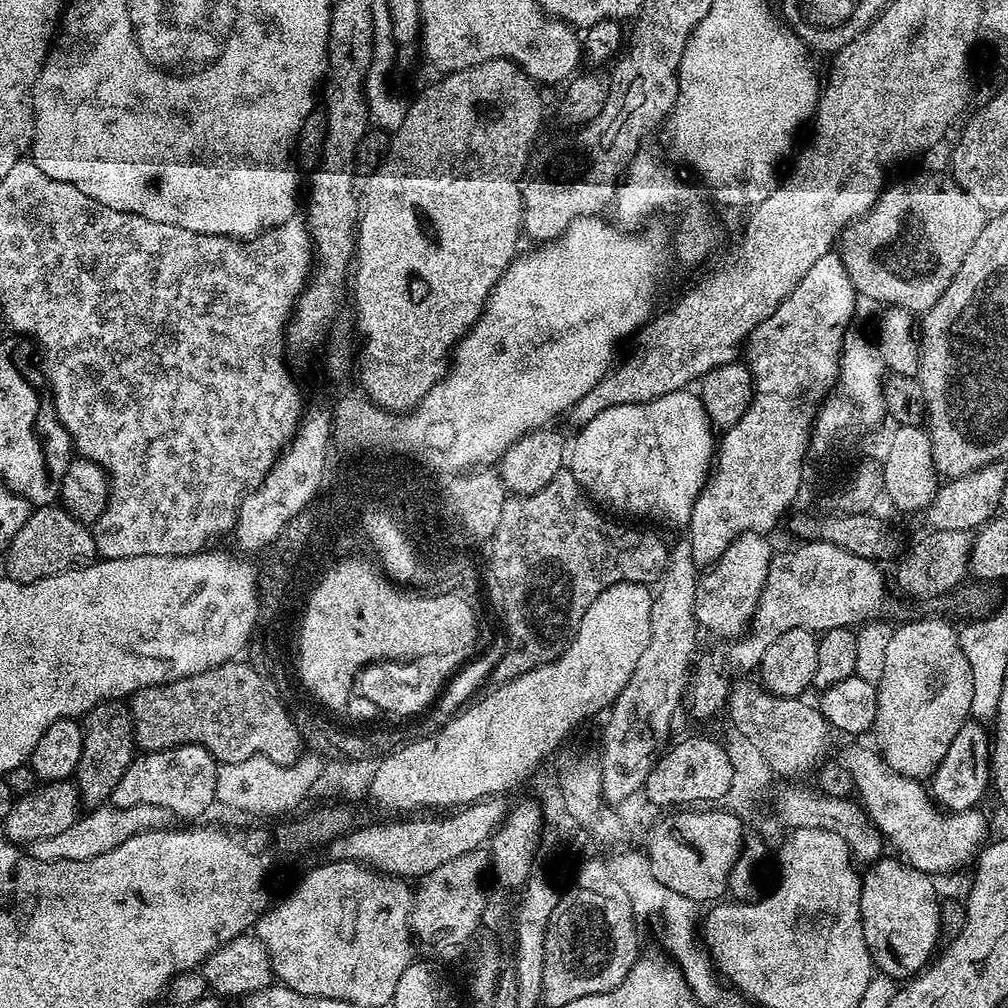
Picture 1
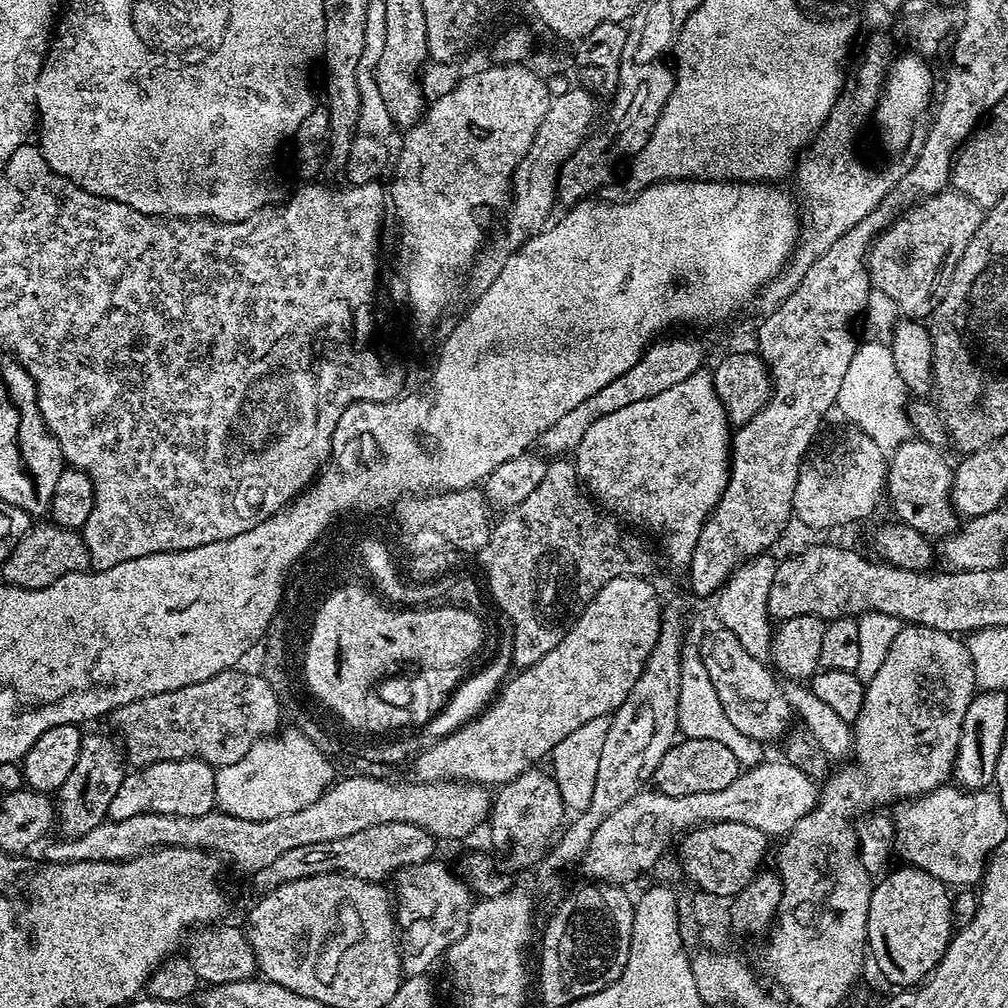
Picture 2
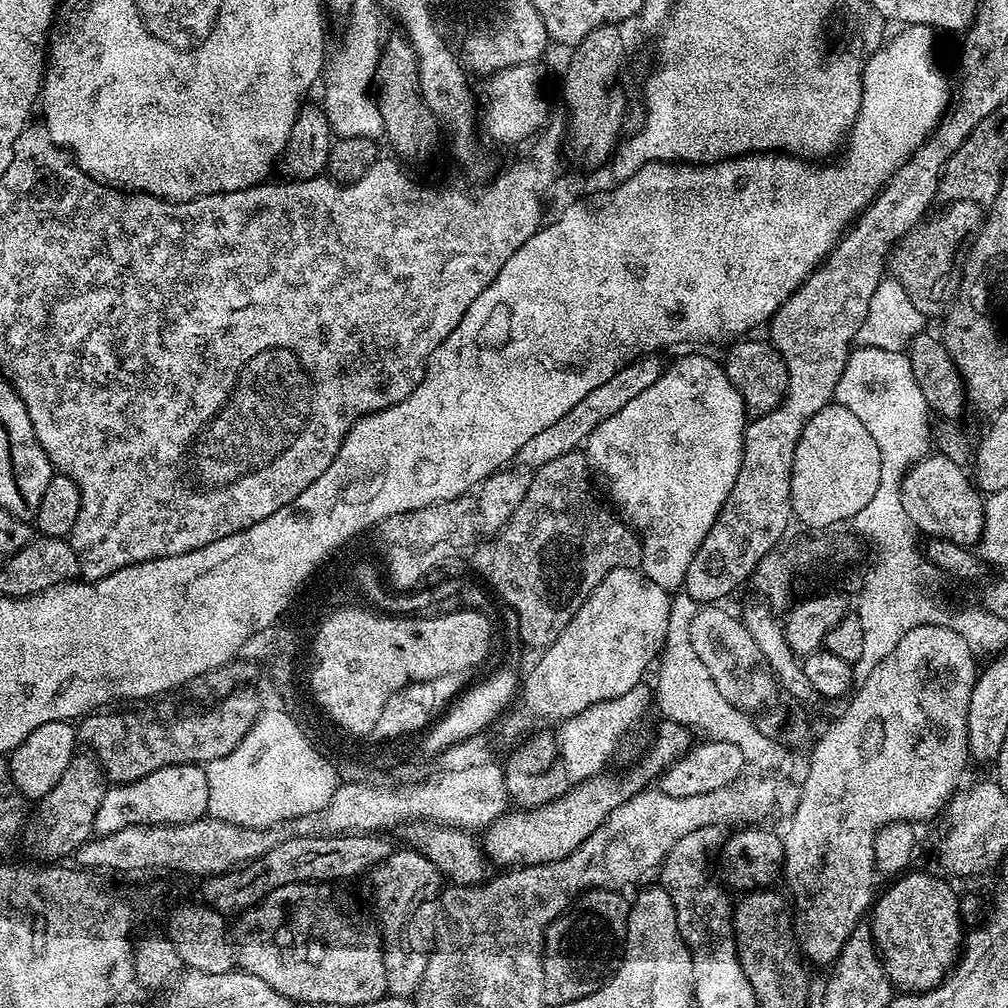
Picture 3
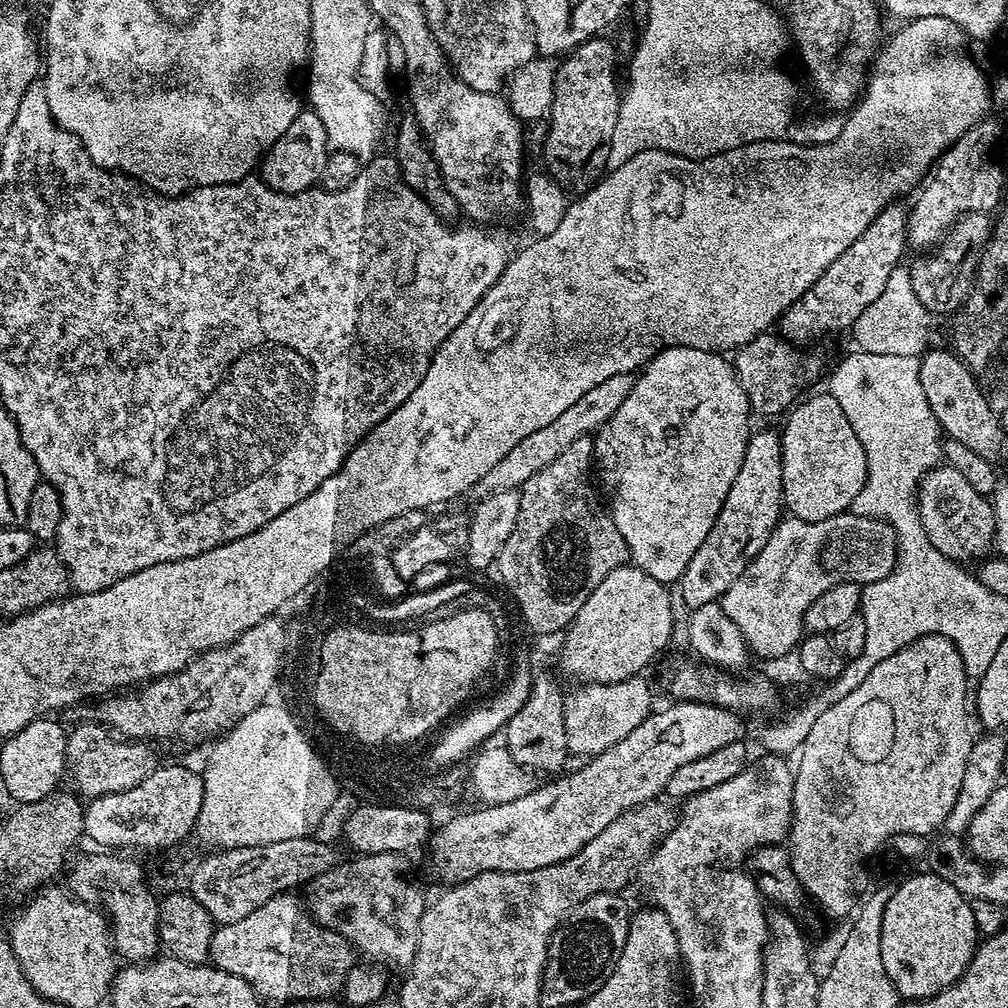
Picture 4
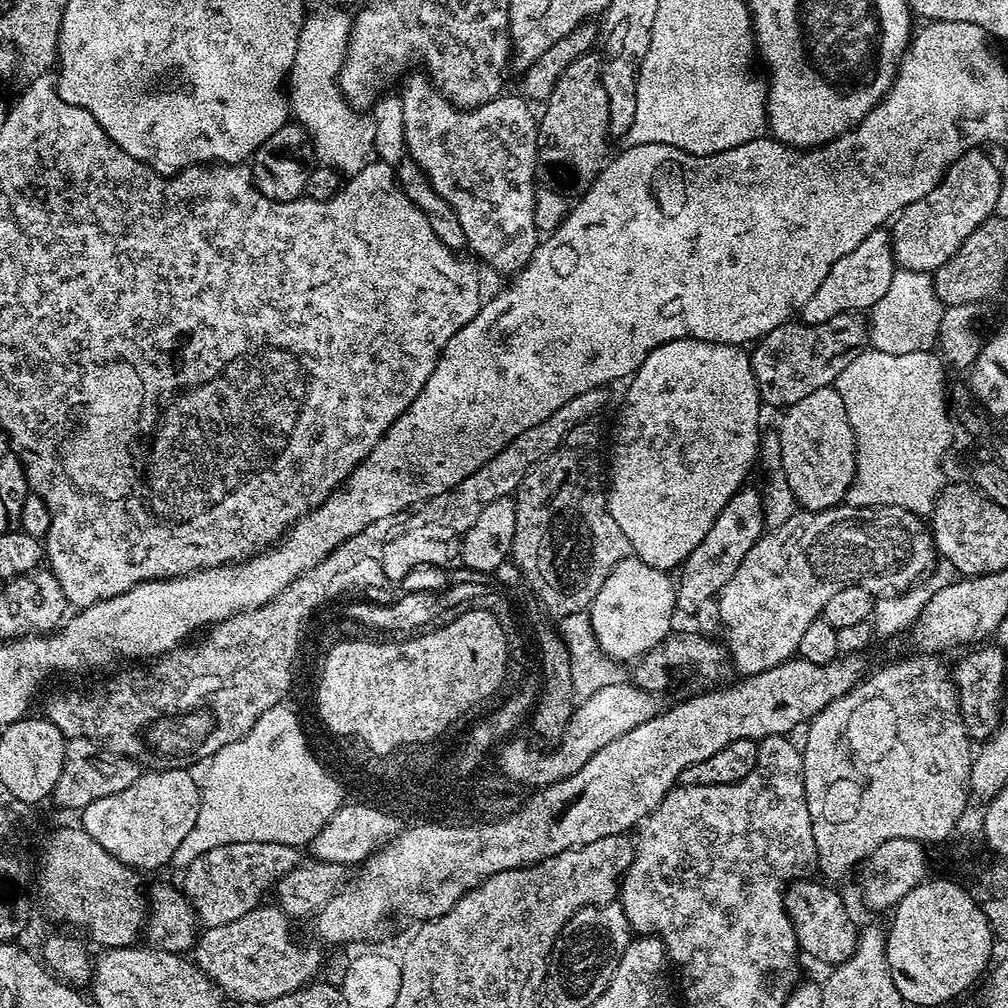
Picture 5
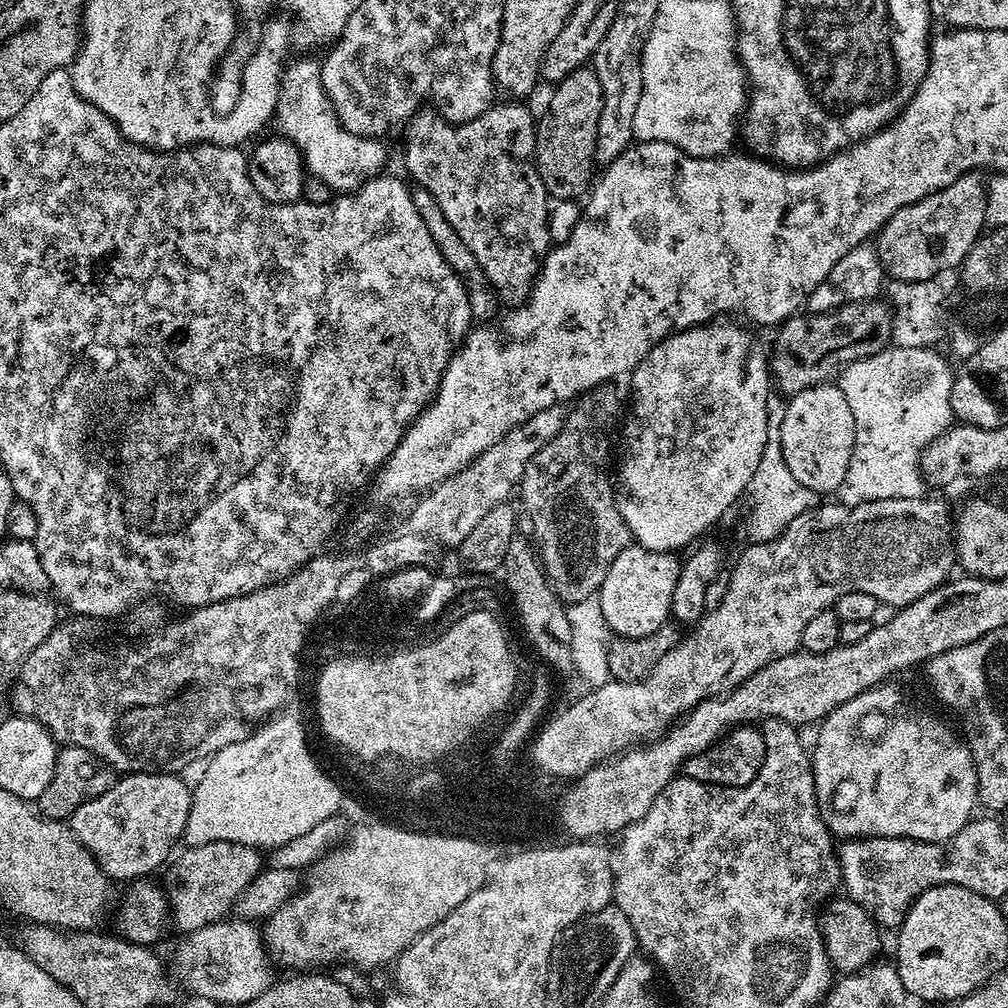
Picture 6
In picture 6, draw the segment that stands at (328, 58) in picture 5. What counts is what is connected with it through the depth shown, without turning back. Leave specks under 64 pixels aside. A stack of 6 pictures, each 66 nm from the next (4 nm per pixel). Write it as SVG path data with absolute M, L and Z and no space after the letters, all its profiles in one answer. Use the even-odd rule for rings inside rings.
M319 59L300 60L283 69L274 128L276 124L275 131L294 141L298 150L304 153L304 166L311 175L326 182L333 193L347 194L385 171L388 152L377 137L359 136L342 124L322 86L320 65Z

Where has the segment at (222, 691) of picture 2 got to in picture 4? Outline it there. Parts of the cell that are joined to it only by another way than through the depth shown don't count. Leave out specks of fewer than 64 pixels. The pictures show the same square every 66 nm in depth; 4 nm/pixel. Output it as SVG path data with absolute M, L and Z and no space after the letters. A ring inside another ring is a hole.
M99 722L92 724L80 724L68 733L68 767L67 775L72 776L71 787L81 797L88 800L96 800L106 794L118 794L122 790L130 790L150 774L158 766L156 760L157 749L151 743L131 738L121 738L113 734L105 725ZM112 735L112 736L111 736ZM153 748L153 749L152 749ZM76 788L77 789L76 789Z

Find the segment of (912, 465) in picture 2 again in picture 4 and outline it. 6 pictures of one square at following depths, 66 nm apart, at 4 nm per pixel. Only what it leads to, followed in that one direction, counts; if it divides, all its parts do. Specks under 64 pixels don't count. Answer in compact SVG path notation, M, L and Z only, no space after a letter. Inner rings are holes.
M937 466L928 473L920 482L920 487L916 494L916 506L920 509L920 521L926 530L926 538L946 558L957 562L969 562L968 560L979 561L987 557L993 551L994 541L996 539L996 509L993 501L987 496L978 494L962 474L951 466Z

